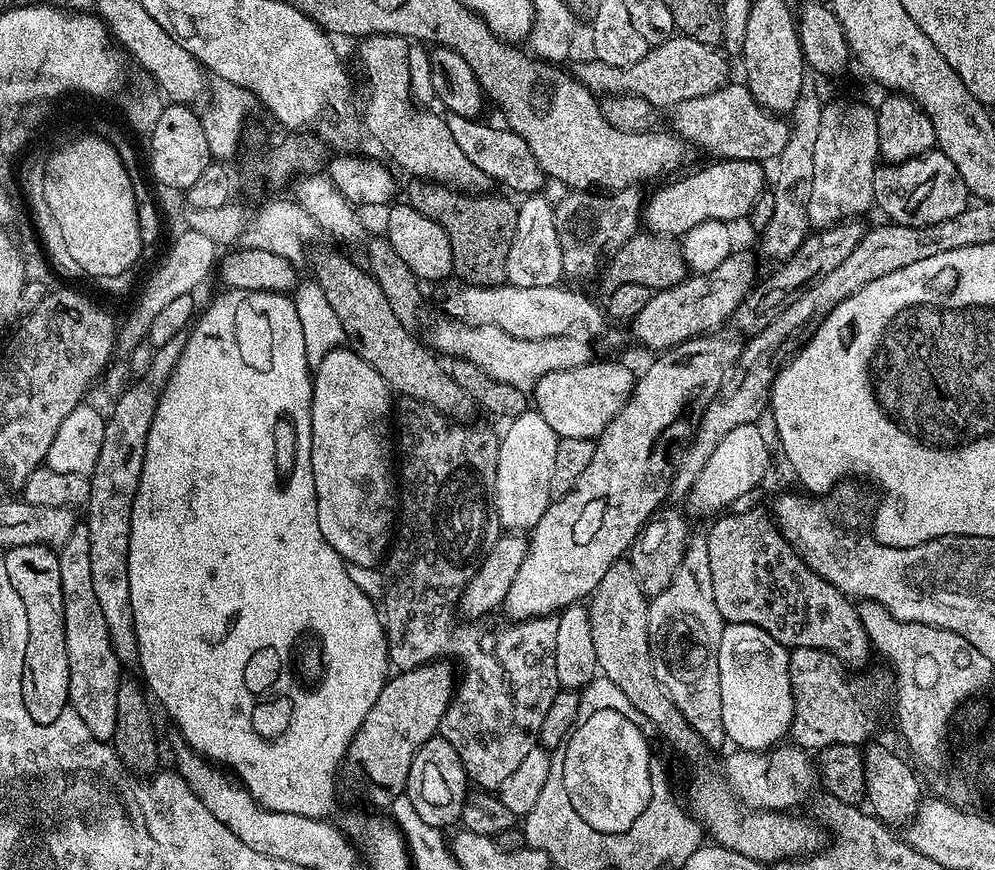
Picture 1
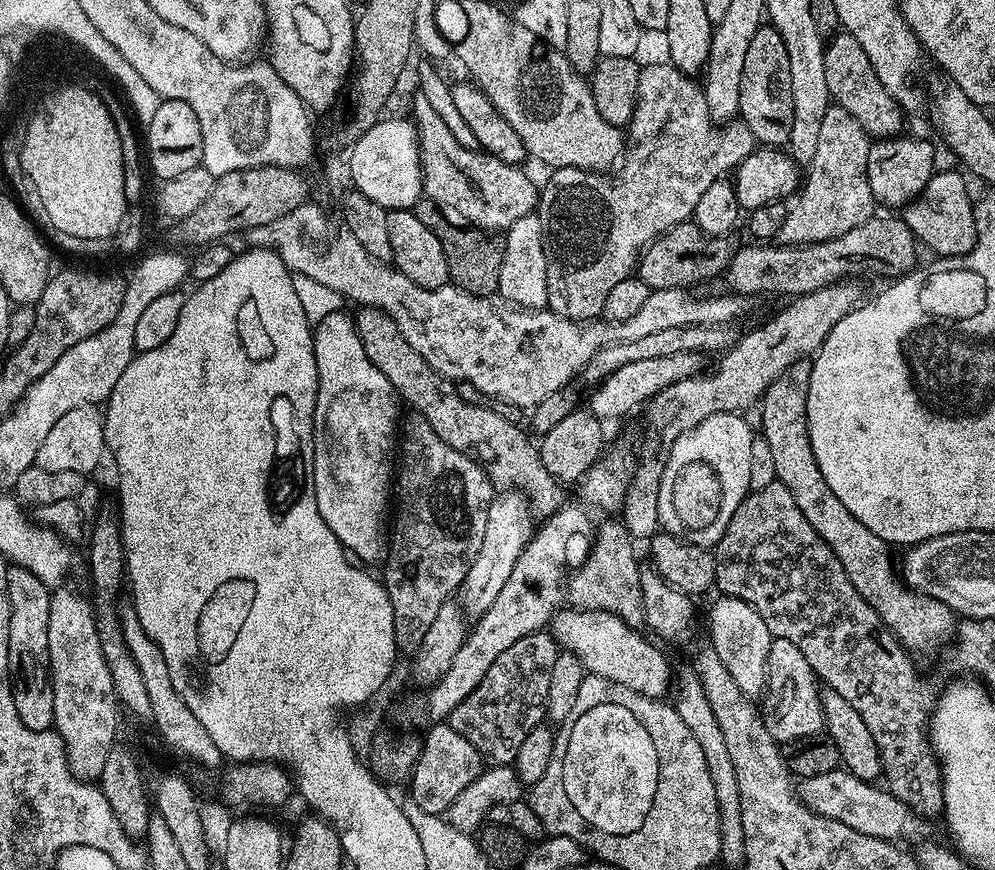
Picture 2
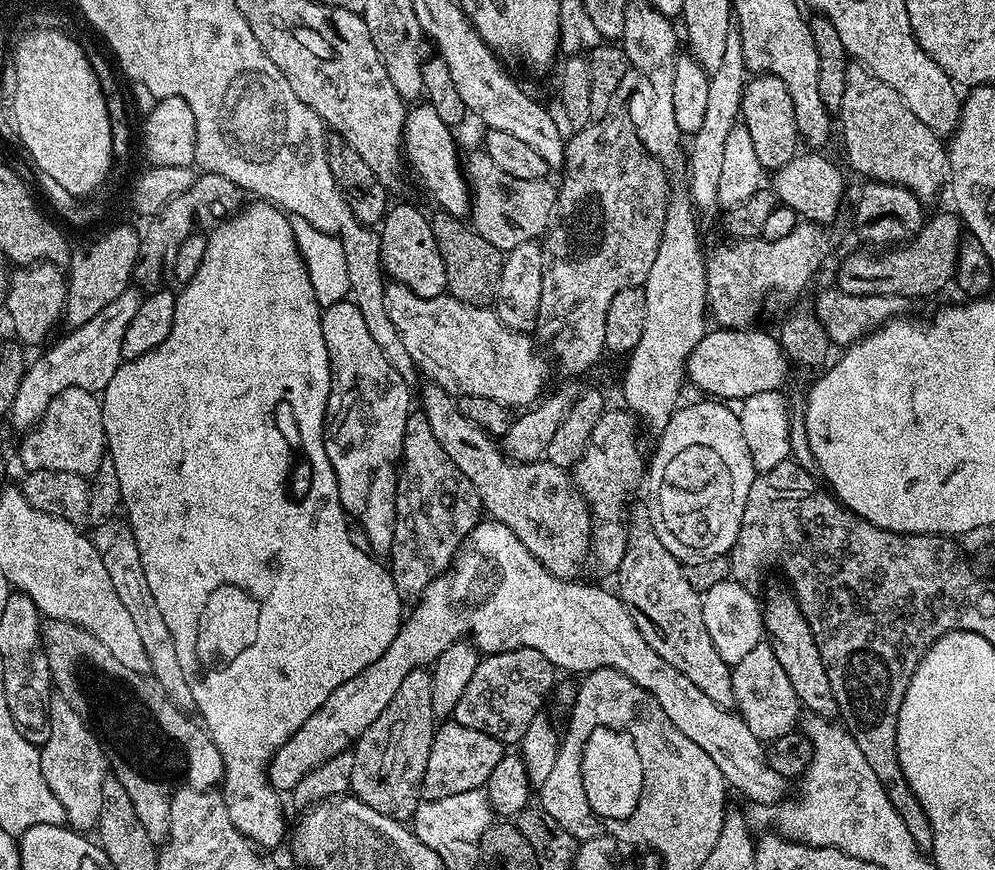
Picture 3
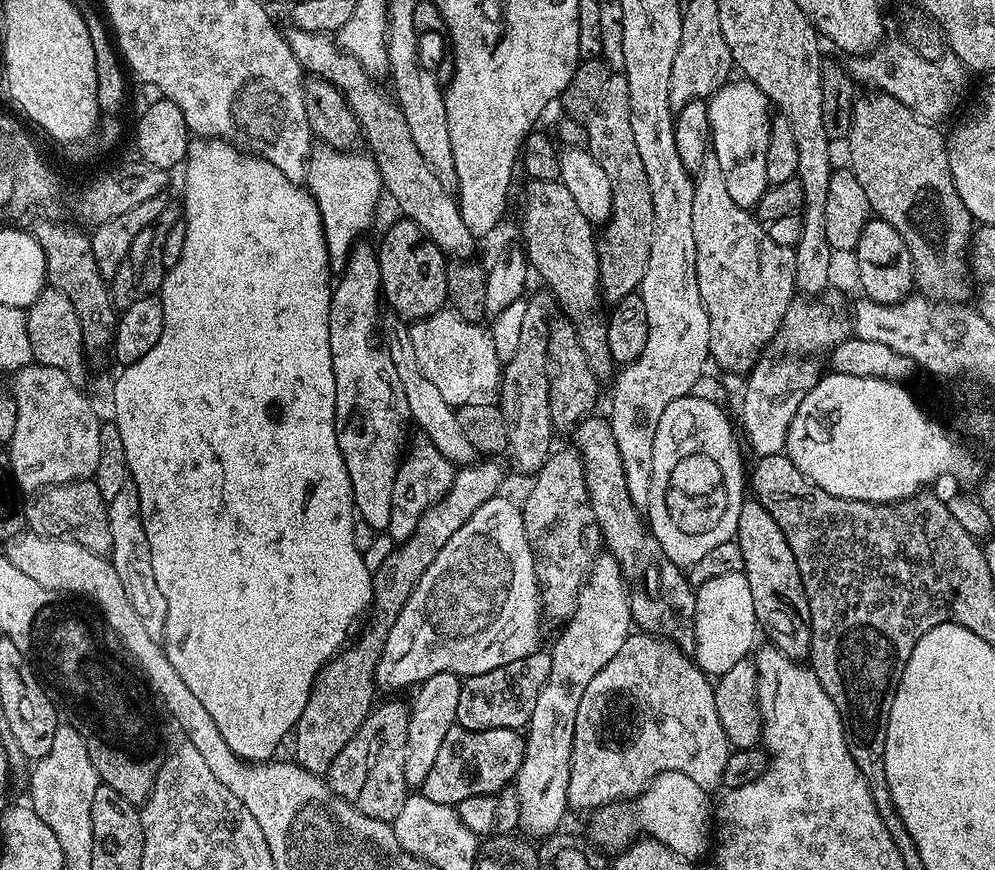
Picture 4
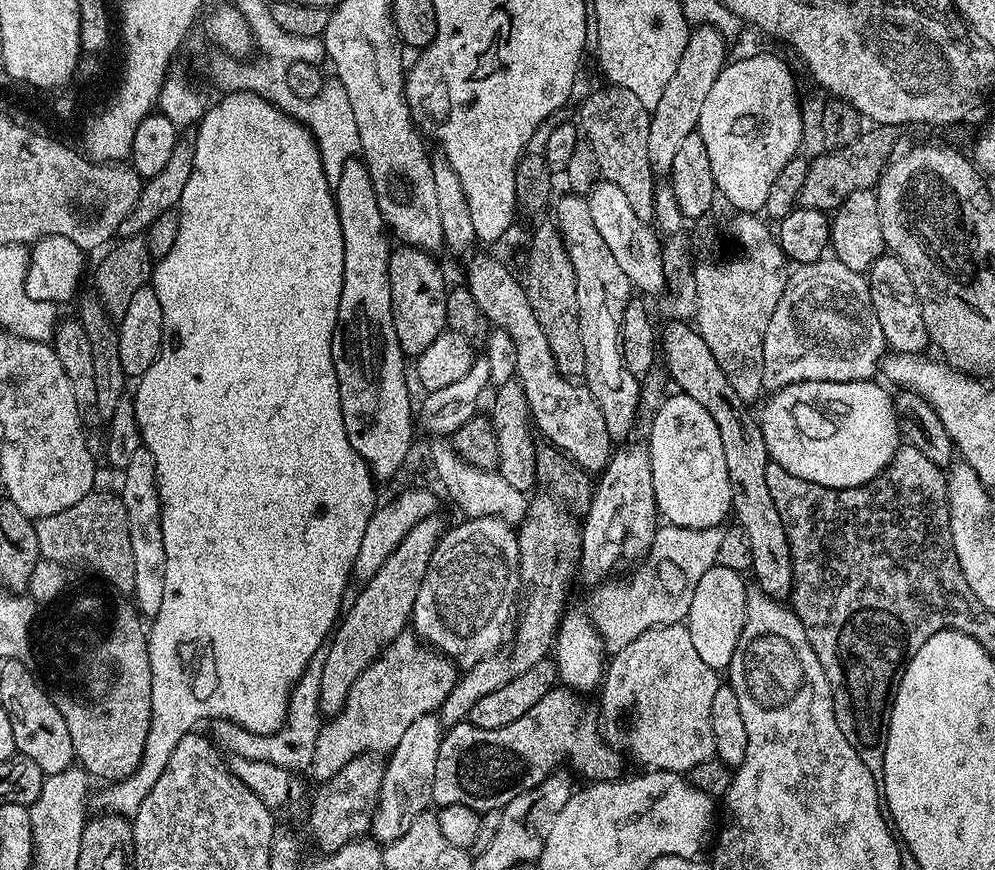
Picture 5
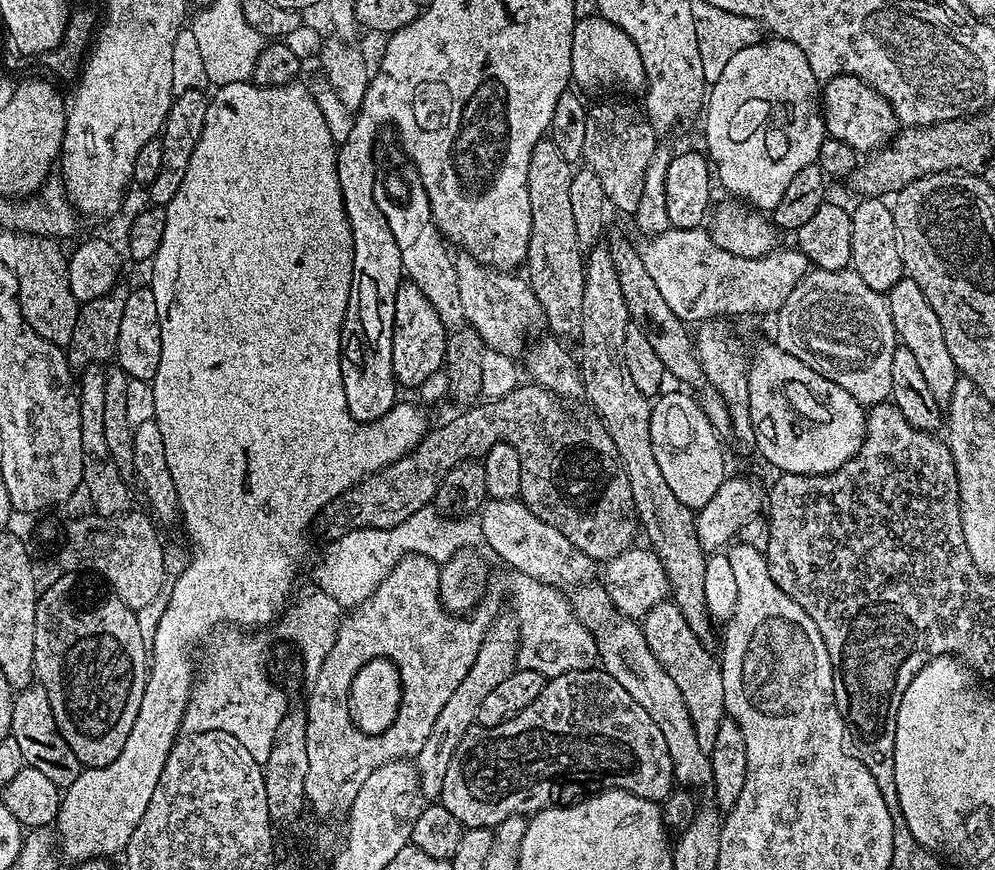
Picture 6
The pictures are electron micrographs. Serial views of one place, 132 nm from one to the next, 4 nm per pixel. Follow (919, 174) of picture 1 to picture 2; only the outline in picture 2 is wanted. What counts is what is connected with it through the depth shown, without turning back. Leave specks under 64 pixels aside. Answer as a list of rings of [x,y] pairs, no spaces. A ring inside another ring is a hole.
[[[933,171],[930,182],[903,209],[902,218],[906,226],[916,235],[917,241],[936,251],[940,258],[959,258],[967,256],[976,245],[978,215],[972,209],[972,196],[968,184],[956,172]]]

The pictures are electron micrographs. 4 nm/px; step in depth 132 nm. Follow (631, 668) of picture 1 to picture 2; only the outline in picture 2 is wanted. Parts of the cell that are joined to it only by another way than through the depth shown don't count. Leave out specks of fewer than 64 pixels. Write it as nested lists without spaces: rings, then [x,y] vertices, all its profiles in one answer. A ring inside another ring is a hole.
[[[604,518],[599,521],[594,543],[590,554],[579,568],[571,573],[566,584],[566,600],[573,609],[582,612],[609,612],[622,622],[626,622],[634,629],[639,629],[644,624],[644,607],[642,606],[642,586],[640,585],[640,573],[642,564],[636,561],[636,548],[632,536],[623,523],[616,518]]]

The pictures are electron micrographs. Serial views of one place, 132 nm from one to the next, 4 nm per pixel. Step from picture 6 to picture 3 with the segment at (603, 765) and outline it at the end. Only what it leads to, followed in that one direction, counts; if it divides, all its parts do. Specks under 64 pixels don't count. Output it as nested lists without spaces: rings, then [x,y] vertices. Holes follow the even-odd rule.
[[[455,722],[441,723],[433,734],[433,745],[422,778],[421,797],[437,800],[466,790],[483,789],[490,778],[490,770],[494,770],[505,755],[505,745],[498,738],[490,738],[490,734],[482,734],[482,730],[470,730]]]

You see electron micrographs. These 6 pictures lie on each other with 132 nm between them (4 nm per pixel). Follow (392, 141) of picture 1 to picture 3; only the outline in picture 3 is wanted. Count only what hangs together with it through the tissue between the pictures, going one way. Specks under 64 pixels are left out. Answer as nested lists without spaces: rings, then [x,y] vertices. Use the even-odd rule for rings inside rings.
[[[483,150],[469,154],[468,164],[466,160],[466,179],[470,185],[470,223],[478,234],[482,234],[482,238],[486,238],[486,242],[498,246],[501,252],[507,254],[514,246],[525,244],[527,240],[536,240],[547,232],[548,222],[554,215],[558,191],[557,185],[551,184],[551,179],[514,178],[498,170],[498,166],[490,162],[488,153]]]

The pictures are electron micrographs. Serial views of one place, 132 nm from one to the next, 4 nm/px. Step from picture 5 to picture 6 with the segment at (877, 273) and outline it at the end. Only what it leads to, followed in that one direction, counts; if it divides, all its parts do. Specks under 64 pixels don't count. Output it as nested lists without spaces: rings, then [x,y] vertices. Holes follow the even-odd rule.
[[[903,279],[886,293],[890,318],[894,322],[896,339],[906,349],[914,354],[922,375],[926,378],[930,391],[941,405],[947,405],[952,397],[952,391],[956,388],[958,373],[954,366],[954,360],[950,358],[950,350],[946,347],[946,338],[942,335],[942,325],[938,323],[938,314],[926,302],[926,294],[922,294],[918,282]]]

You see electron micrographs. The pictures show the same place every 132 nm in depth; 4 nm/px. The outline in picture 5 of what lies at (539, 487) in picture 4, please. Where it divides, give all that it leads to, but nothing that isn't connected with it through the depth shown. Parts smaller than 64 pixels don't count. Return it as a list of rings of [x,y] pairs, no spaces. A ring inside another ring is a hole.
[[[533,495],[529,499],[528,509],[516,534],[520,555],[519,595],[522,599],[518,604],[518,619],[515,621],[510,643],[482,658],[457,679],[456,685],[438,709],[441,725],[451,726],[467,721],[468,711],[474,706],[474,702],[478,702],[478,698],[490,694],[490,690],[498,690],[498,686],[506,686],[510,678],[526,674],[530,666],[542,662],[553,651],[560,622],[566,612],[564,595],[568,592],[568,582],[572,575],[577,575],[580,567],[581,525],[577,517],[555,496],[539,495]]]

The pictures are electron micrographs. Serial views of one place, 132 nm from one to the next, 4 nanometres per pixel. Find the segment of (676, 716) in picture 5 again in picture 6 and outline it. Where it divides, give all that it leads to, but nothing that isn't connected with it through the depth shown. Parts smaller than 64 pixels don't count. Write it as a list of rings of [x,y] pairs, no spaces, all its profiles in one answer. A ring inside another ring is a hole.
[[[675,602],[656,604],[642,617],[644,637],[658,662],[674,678],[678,690],[682,690],[682,698],[690,710],[690,718],[694,722],[694,730],[698,734],[698,746],[706,753],[714,750],[714,741],[718,734],[718,726],[724,719],[724,695],[722,694],[722,674],[720,662],[715,655],[711,656],[709,645],[701,642],[690,630],[690,622],[682,614]]]

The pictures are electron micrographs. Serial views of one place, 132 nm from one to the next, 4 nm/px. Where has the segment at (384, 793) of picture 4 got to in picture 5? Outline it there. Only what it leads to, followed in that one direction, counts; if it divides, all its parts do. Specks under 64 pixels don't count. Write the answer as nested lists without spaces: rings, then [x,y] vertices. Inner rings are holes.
[[[369,754],[346,762],[346,766],[342,766],[334,778],[319,785],[320,789],[312,800],[312,809],[308,812],[308,828],[321,853],[337,852],[342,846],[361,839],[369,831],[383,777],[384,764],[381,757]]]

